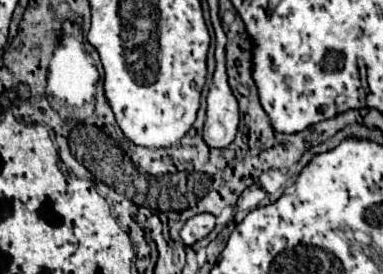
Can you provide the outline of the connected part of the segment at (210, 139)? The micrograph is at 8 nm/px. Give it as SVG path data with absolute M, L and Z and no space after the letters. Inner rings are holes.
M211 16L213 28L215 28L215 60L217 68L213 74L213 84L209 88L207 96L207 118L203 128L203 140L211 148L225 148L233 142L237 134L239 124L239 104L233 96L231 86L227 84L227 72L225 72L225 32L221 28L221 20L217 16Z

